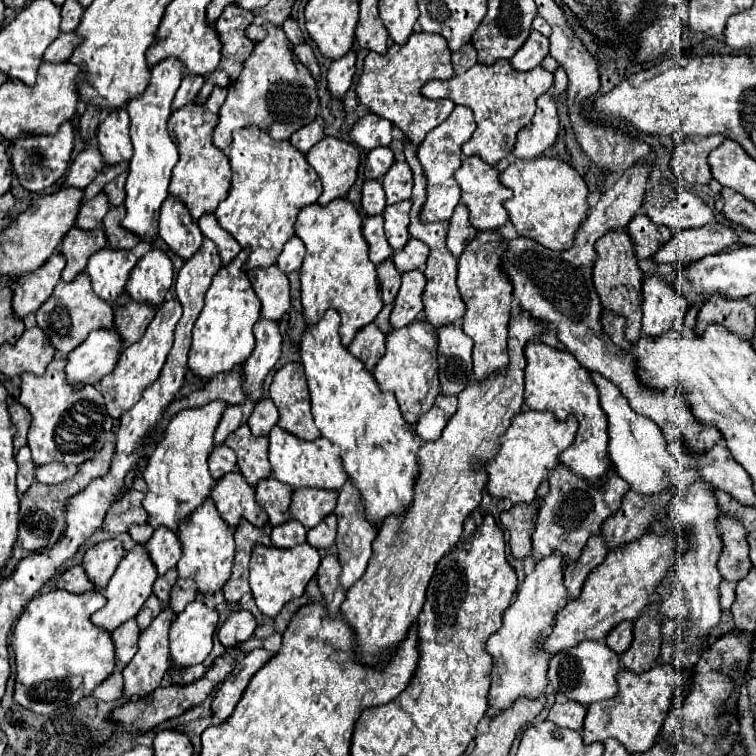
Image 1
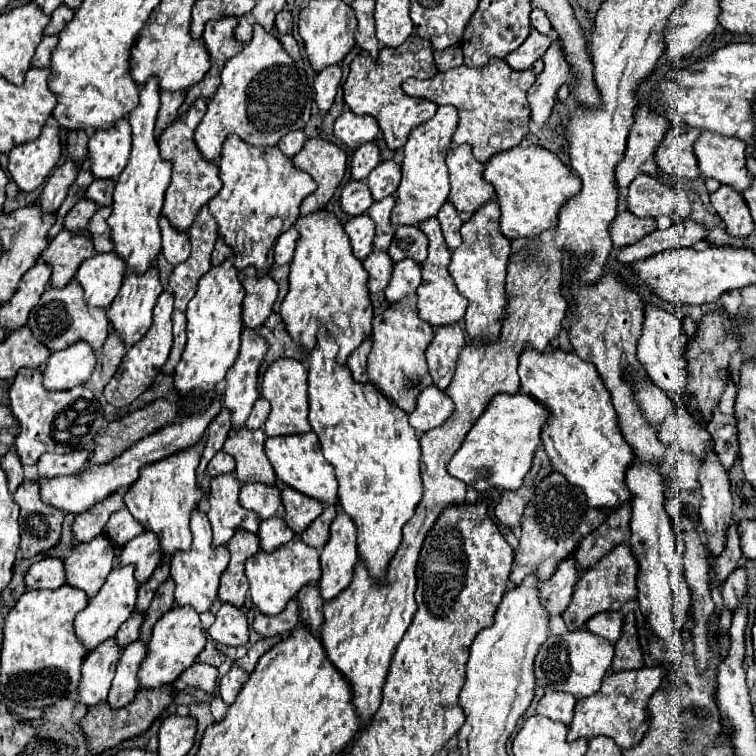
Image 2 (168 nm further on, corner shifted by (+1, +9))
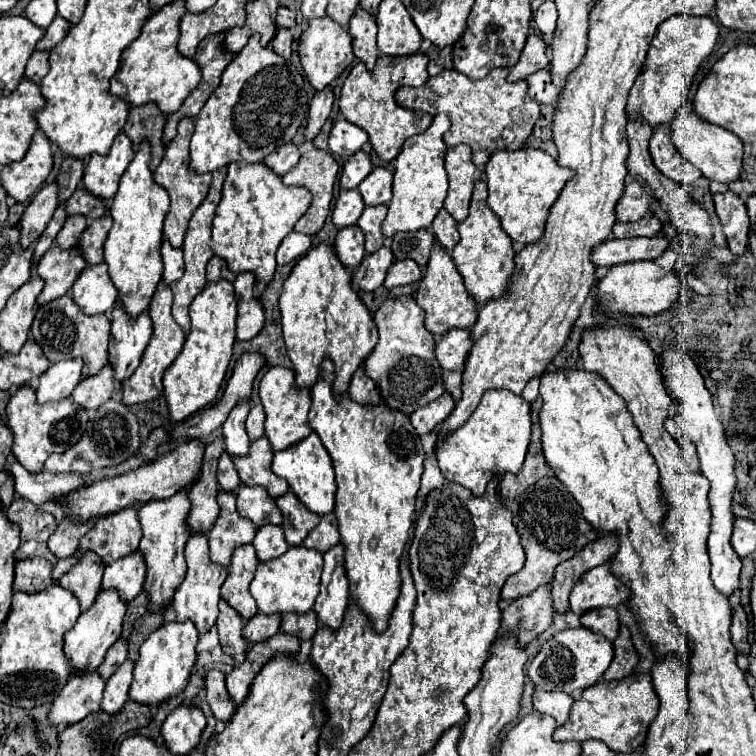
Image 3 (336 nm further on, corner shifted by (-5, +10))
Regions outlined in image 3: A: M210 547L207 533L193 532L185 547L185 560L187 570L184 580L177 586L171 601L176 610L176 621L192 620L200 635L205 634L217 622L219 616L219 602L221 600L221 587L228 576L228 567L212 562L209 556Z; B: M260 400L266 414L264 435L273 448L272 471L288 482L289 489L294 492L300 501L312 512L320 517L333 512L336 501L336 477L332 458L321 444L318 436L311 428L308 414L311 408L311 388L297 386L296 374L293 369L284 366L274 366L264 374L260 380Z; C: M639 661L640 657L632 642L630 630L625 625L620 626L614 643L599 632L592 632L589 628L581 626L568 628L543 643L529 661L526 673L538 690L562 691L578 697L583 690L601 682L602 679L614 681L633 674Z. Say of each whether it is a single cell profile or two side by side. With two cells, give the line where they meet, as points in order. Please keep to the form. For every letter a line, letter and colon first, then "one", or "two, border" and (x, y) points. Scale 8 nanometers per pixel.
A: one
B: two, border (312, 430), (306, 437), (282, 449), (273, 451)
C: two, border (613, 643), (613, 657), (602, 676), (603, 678)

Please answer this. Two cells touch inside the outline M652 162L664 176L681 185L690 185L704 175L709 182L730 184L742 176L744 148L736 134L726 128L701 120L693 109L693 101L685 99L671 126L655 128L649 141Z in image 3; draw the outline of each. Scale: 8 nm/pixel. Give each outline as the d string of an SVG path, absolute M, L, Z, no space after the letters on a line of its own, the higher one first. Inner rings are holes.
M690 98L682 103L670 127L672 140L680 154L684 155L688 162L694 164L709 182L716 180L716 182L730 184L740 180L745 156L742 140L726 128L701 120L694 112L693 101L690 101Z
M659 126L654 129L649 141L649 151L655 168L678 184L690 185L703 176L674 145L670 126Z

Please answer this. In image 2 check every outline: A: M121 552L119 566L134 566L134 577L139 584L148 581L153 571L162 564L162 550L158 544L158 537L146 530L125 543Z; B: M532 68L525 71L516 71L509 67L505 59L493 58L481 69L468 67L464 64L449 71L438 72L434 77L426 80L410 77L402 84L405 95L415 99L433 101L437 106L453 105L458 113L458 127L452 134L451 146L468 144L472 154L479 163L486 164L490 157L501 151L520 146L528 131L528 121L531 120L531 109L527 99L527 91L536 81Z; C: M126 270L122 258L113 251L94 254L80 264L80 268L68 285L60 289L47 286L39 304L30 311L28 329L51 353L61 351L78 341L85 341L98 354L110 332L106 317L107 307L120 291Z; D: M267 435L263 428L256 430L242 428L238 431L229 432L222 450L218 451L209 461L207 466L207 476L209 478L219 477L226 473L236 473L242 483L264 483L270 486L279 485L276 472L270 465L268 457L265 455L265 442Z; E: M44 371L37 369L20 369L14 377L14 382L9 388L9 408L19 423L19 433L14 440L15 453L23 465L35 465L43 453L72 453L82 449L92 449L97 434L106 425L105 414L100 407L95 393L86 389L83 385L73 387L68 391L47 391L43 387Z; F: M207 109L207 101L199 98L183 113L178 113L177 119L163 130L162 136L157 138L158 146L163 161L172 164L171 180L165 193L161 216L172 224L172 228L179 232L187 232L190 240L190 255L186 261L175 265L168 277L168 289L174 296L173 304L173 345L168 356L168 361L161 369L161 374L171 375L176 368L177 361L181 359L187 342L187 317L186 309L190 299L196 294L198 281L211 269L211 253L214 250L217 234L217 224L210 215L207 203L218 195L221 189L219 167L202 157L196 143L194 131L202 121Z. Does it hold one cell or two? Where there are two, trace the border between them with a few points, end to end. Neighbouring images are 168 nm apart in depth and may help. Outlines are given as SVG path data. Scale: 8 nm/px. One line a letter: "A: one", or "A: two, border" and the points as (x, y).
A: one
B: one
C: two, border (75, 277), (75, 280), (81, 287), (85, 302), (91, 306), (102, 307), (105, 310)
D: two, border (222, 450), (232, 457), (235, 463), (234, 472)
E: one
F: two, border (206, 205), (193, 218), (187, 232)

